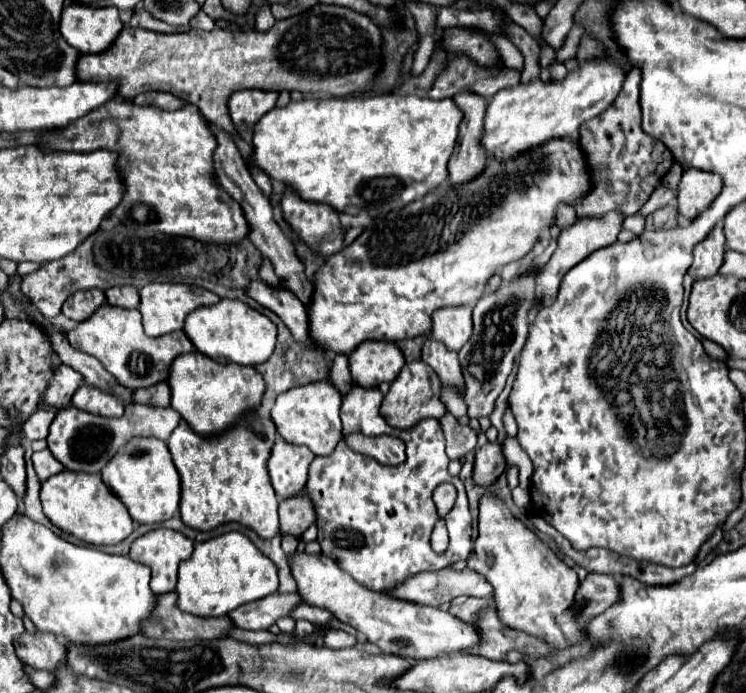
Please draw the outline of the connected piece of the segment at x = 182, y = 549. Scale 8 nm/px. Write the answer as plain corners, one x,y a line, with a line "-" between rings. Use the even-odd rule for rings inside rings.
159,527
141,537
131,545
129,557
145,563
151,569
153,595
175,591
177,567
181,561
189,559
193,553
193,541
185,535

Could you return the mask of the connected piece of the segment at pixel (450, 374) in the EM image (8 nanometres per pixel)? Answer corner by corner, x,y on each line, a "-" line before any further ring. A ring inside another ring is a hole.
425,339
421,347
421,359
427,363
441,383
453,385
453,387
463,387
463,375
461,375
461,365
457,359
455,351
449,351
443,343
435,339

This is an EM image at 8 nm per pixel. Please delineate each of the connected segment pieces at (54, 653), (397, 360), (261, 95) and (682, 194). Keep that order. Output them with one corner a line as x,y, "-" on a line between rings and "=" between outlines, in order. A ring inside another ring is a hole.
25,631
17,635
15,653
25,665
45,669
49,673
65,663
65,643
43,631
=
363,341
353,353
349,353
353,383
365,389
373,389
383,381
393,383
403,365
403,353
395,343
=
243,89
231,95
229,99
229,115
235,125
253,125
265,113
275,107
279,93
277,91
261,91
261,89
=
685,169
677,187
677,211
683,219
695,219
721,193
723,181
719,175
699,169

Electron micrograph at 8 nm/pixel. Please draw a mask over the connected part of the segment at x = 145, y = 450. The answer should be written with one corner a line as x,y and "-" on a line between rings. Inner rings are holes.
131,439
103,467
101,475
103,483
127,505
131,519
137,523
163,523
179,511
179,475
165,441

